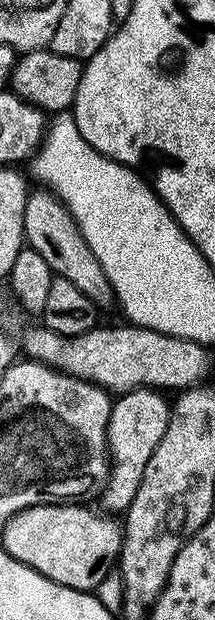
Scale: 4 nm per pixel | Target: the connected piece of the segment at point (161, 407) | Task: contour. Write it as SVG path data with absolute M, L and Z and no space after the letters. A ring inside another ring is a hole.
M135 389L119 394L112 402L108 420L110 472L108 482L98 497L109 514L123 514L130 507L134 495L138 495L138 483L142 483L146 463L150 463L154 447L158 447L158 443L162 443L162 435L166 435L170 401L164 397L167 396L158 389Z

